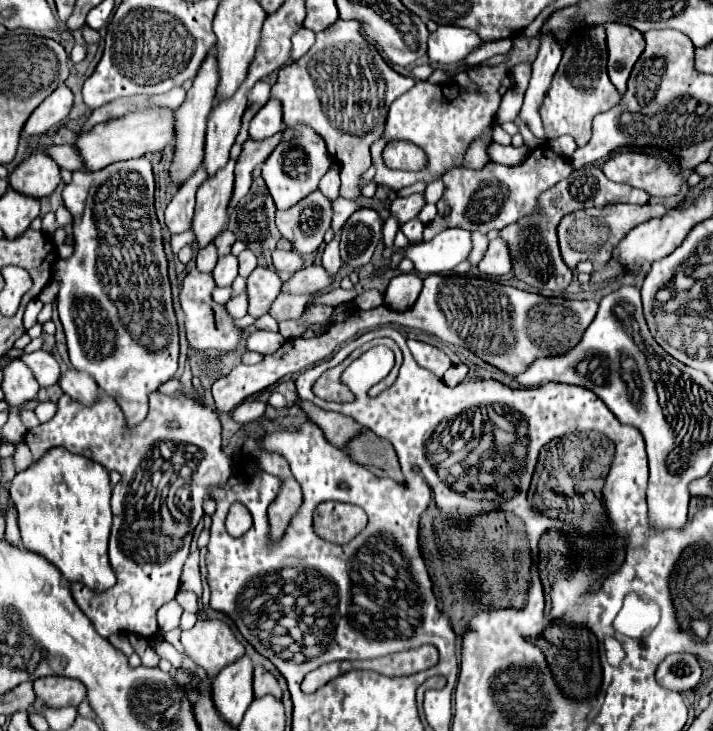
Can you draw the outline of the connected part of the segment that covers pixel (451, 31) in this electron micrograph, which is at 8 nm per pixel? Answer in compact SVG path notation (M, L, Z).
M443 24L429 36L427 54L433 64L457 64L463 62L465 56L475 48L479 48L481 44L483 40L475 32Z

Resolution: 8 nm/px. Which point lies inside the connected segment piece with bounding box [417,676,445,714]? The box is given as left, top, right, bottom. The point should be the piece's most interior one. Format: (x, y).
(437, 682)

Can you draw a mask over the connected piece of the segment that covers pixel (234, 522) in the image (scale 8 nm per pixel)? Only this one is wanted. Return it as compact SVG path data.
M237 502L237 504L233 504L233 506L229 508L227 520L225 520L225 528L227 528L229 536L233 536L233 538L243 536L243 534L251 528L251 524L253 524L251 514L249 514L249 510L247 510L243 504Z

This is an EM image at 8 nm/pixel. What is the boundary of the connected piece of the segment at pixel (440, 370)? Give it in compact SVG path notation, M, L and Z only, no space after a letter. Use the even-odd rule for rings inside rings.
M407 339L407 346L409 346L417 364L423 368L427 368L427 370L431 370L439 378L443 378L445 370L449 370L453 366L451 358L443 350L431 346L431 344Z

